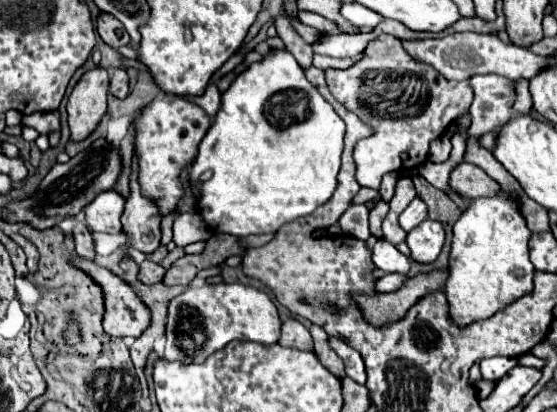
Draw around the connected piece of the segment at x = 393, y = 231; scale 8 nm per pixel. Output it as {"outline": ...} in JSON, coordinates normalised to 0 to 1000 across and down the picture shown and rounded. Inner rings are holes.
{"outline":[[[711,522],[711,541],[697,541],[697,546],[686,546],[686,561],[689,561],[689,580],[704,595],[711,590],[722,590],[729,580],[729,561],[715,546],[715,522]]]}

